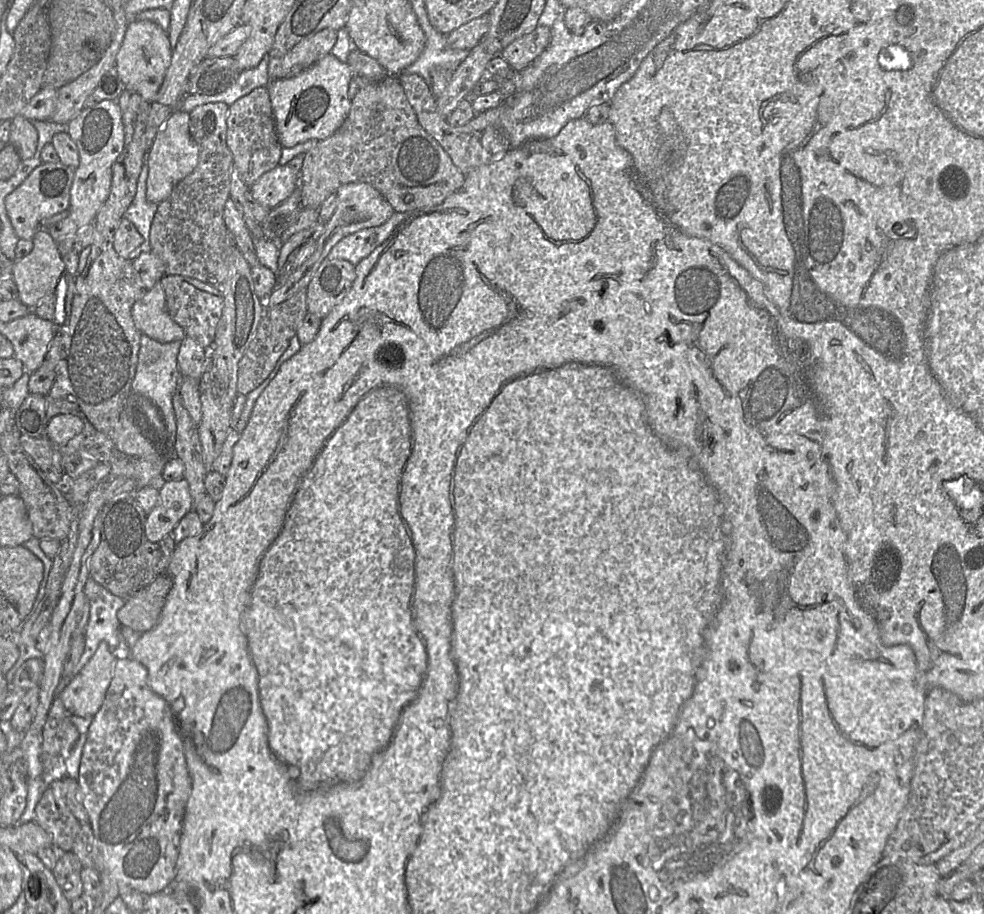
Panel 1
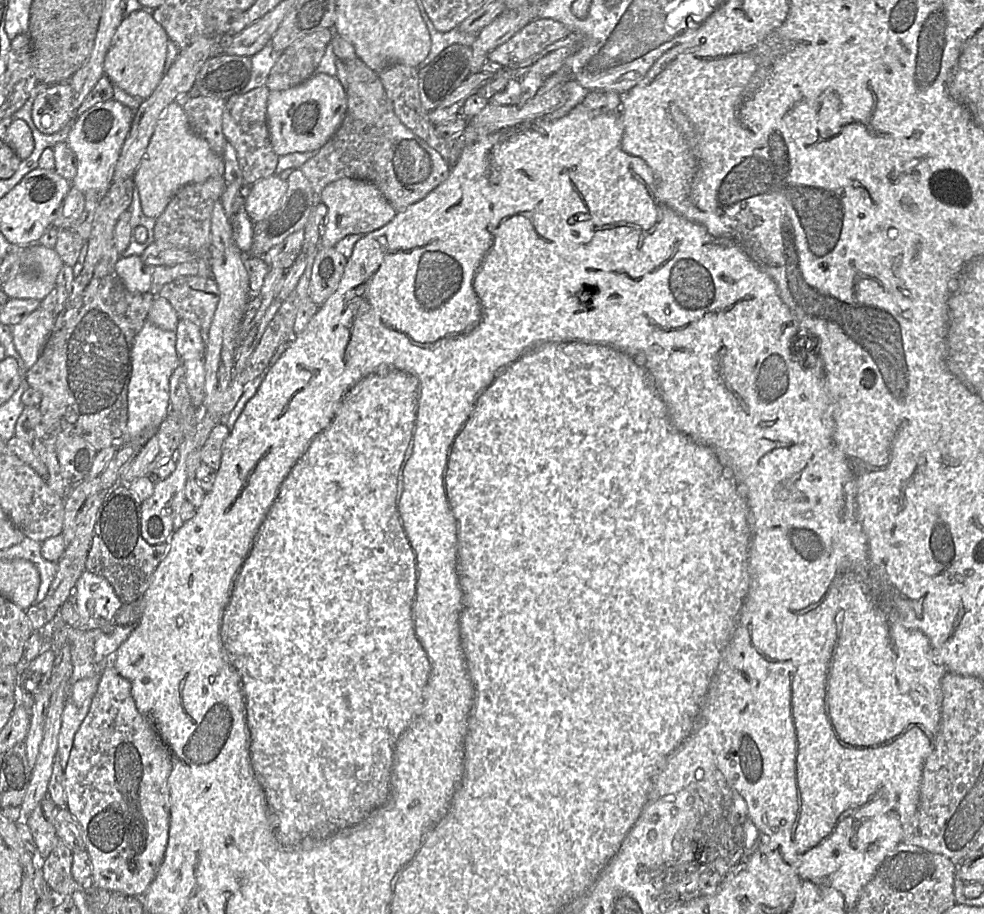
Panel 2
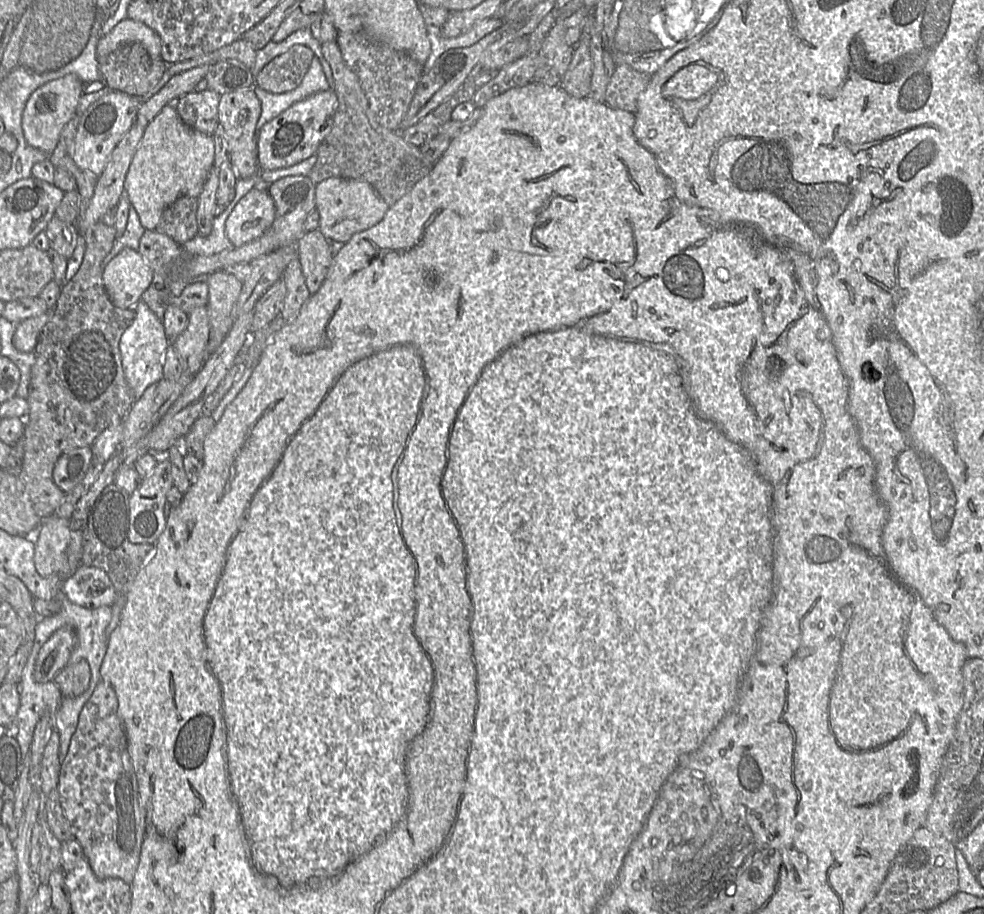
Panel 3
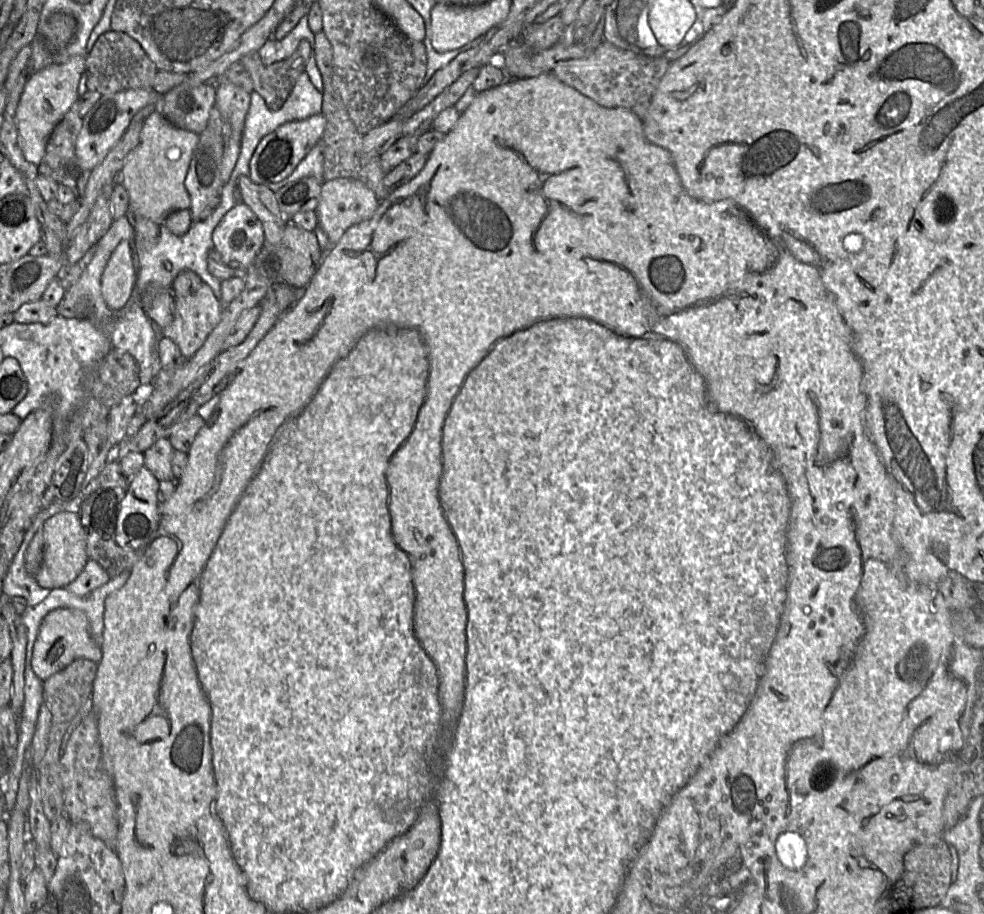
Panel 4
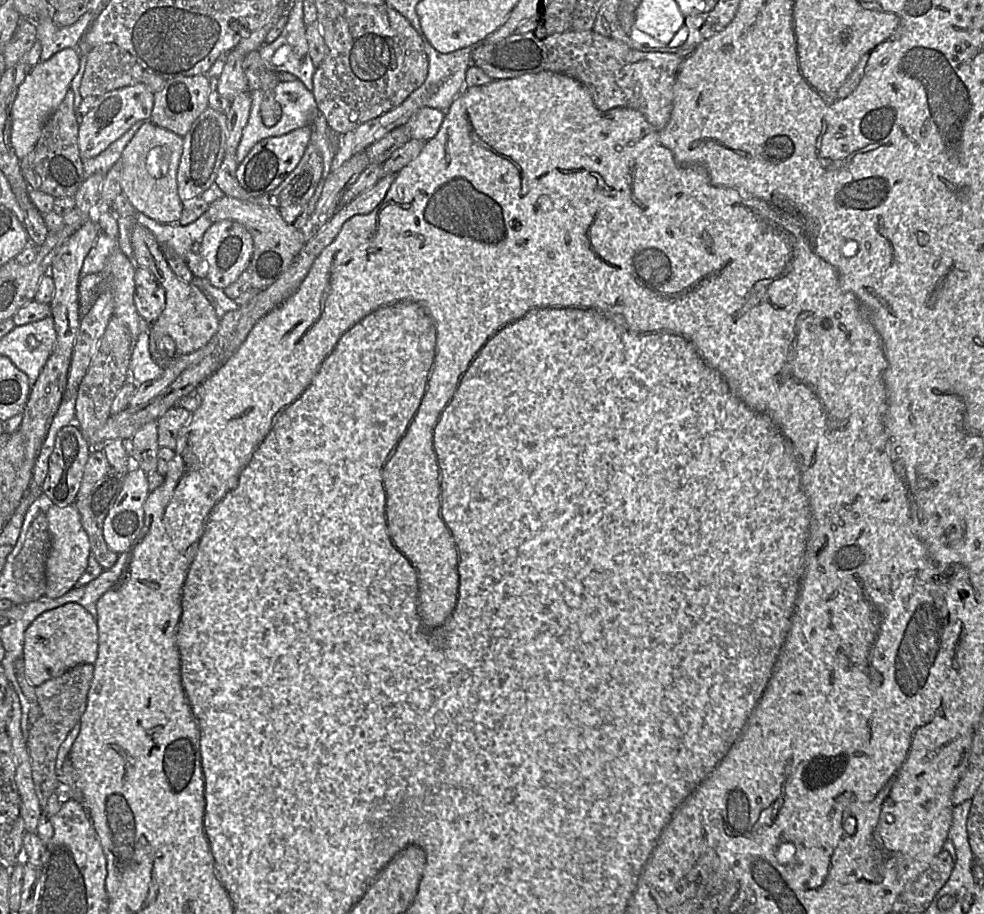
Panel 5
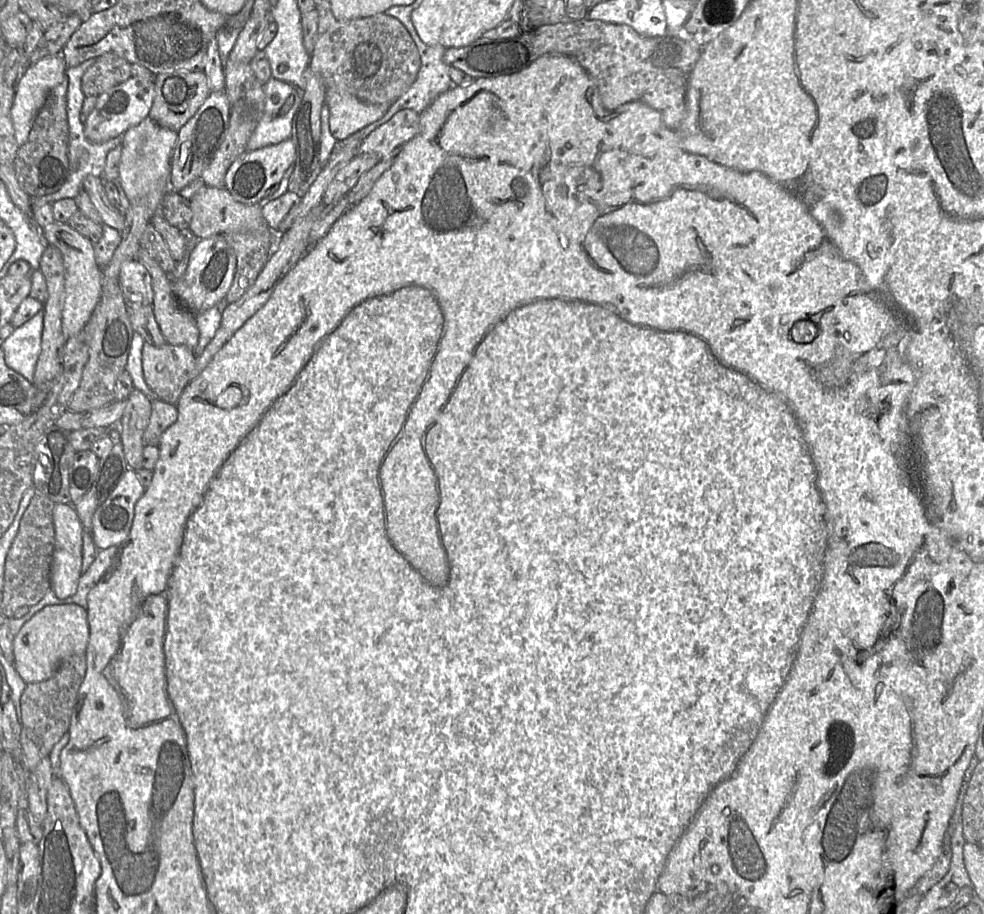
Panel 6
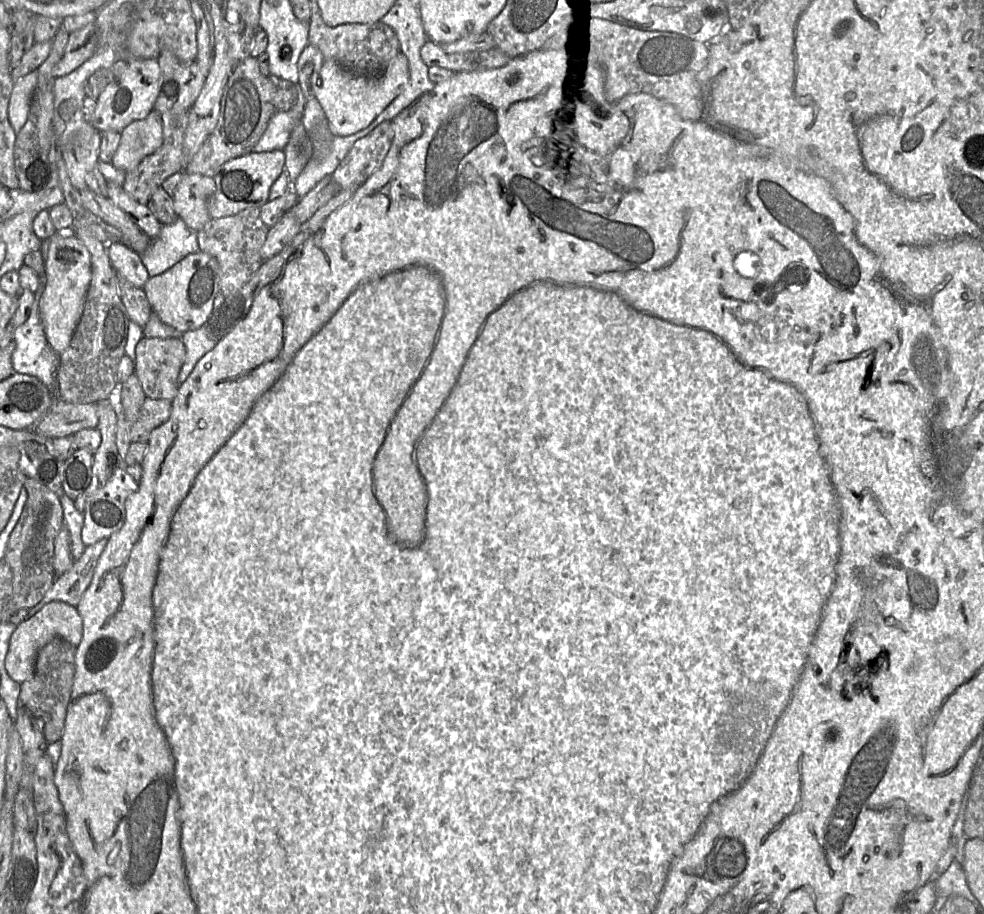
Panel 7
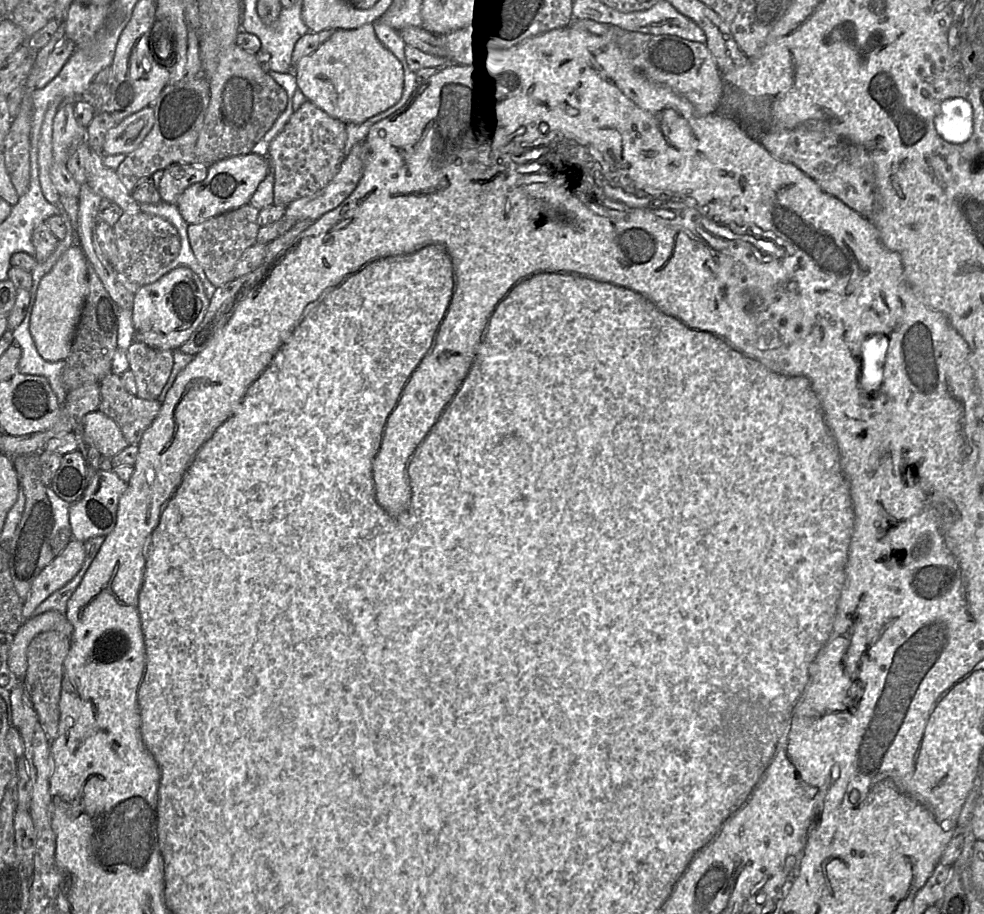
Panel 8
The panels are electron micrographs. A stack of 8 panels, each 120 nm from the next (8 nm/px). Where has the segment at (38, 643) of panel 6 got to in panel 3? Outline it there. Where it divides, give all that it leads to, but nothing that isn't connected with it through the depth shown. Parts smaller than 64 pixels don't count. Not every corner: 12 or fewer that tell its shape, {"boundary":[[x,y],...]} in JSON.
{"boundary":[[70,626],[42,646],[34,680],[50,682],[68,663],[76,645]]}

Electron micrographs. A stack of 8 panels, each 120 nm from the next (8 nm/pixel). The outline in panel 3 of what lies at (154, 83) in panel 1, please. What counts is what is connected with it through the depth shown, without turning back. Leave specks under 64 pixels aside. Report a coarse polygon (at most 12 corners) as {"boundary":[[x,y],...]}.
{"boundary":[[130,18],[120,21],[99,39],[97,57],[117,46],[142,44],[160,58],[159,35]]}

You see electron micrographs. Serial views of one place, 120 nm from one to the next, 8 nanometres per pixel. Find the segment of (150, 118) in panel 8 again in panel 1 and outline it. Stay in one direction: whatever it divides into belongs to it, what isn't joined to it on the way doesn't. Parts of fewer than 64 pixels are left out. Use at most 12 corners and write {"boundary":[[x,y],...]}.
{"boundary":[[176,109],[147,154],[146,199],[160,204],[197,166],[189,114]]}

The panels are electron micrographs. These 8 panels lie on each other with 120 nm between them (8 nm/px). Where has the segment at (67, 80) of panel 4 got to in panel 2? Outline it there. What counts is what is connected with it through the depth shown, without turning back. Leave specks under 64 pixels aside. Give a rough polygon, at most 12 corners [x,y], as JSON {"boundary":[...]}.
{"boundary":[[68,82],[42,90],[31,119],[43,134],[61,130],[72,118]]}

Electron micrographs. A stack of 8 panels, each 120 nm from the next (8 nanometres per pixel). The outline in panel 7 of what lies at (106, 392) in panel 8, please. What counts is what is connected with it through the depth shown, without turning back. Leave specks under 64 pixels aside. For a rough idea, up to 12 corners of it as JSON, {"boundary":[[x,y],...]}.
{"boundary":[[146,397],[130,430],[131,442],[147,443],[169,419],[170,401]]}

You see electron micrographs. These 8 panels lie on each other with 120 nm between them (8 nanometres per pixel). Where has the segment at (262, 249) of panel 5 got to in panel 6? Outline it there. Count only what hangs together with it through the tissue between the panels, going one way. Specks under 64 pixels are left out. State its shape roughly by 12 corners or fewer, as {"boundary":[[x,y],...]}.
{"boundary":[[201,187],[190,200],[197,239],[268,225],[262,203]]}

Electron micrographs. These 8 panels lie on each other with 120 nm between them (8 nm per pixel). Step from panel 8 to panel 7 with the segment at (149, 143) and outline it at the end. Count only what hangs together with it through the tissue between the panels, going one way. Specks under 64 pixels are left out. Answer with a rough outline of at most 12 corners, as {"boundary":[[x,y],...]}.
{"boundary":[[188,111],[160,114],[163,143],[125,173],[121,187],[141,205],[184,171]]}

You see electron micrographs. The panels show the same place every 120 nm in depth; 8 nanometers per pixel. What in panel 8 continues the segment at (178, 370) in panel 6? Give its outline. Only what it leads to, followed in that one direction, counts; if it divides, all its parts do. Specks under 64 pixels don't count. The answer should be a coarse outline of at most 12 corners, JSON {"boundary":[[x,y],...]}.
{"boundary":[[134,341],[127,358],[137,396],[157,400],[173,350]]}

